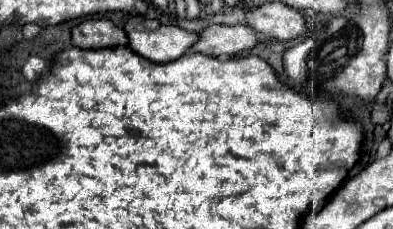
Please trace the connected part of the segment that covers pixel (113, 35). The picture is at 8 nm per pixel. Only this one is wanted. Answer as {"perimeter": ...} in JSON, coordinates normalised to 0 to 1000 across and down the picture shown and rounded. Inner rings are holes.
{"perimeter":[[[275,79],[214,87],[183,122],[183,192],[198,210],[275,210],[326,192],[321,140]]]}

